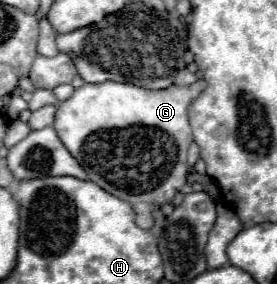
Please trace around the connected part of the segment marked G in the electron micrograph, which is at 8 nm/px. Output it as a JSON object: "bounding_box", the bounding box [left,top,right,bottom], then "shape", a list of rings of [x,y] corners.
{"bounding_box":[53,79,205,229],"shape":[[[199,79],[189,87],[171,85],[161,91],[149,91],[129,83],[85,83],[75,93],[57,105],[53,129],[57,131],[63,145],[85,169],[87,179],[105,189],[107,193],[133,205],[137,225],[141,229],[153,227],[153,207],[173,201],[175,193],[187,183],[187,149],[193,141],[189,125],[189,105],[203,93],[205,81]]]}

